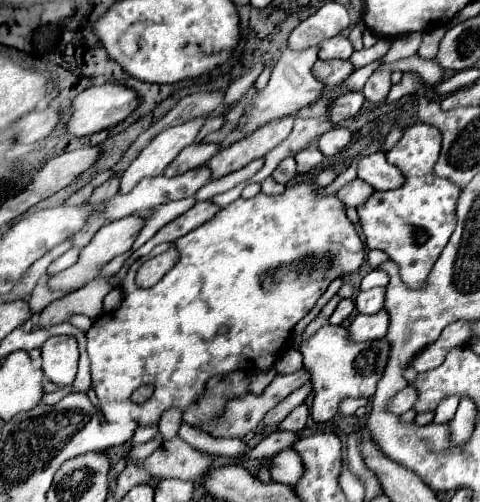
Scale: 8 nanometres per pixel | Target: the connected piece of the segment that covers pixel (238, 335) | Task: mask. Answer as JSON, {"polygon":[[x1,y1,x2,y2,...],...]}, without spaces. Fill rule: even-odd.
{"polygon":[[300,180,300,182,292,182,286,186,286,190,282,194,256,194,254,198,238,198,234,200,232,204,228,204,226,208,222,208,212,220,204,222,202,226,194,228,192,232,188,232,186,236,178,238,174,242,174,248,178,250,180,258,176,262,176,266,152,288,148,290,140,290,136,284,134,284,134,276,136,276,136,268,140,268,140,264,144,260,150,260,154,258,156,254,160,252,166,252,172,244,170,242,164,242,164,244,158,244,146,258,138,258,130,268,128,268,128,274,122,282,122,292,124,292,124,302,120,304,120,308,116,312,106,312,104,316,96,318,92,328,86,332,86,352,90,356,90,374,92,374,92,388,100,400,100,408,106,416,108,422,116,422,118,420,134,420,138,426,150,426,150,424,158,424,160,422,160,416,170,410,170,408,178,408,178,410,186,410,190,404,198,402,198,398,204,394,204,388,206,388,206,380,210,376,226,376,234,370,248,370,248,372,260,372,260,370,268,370,274,366,276,358,280,356,280,352,284,350,286,342,288,342,288,336,292,332,292,328,314,308,316,300,322,296,322,292,330,286,330,282,334,282,336,278,342,278,344,274,350,274,350,272,356,272,360,268,360,264,364,262,364,244,354,228,354,224,348,220,346,216,346,206,344,202,336,196,336,194,328,194,328,196,318,196,322,188,314,182,314,180],[142,384,152,384,156,386,154,388,154,396,148,398,148,402,144,404,132,404,130,396,132,392,142,386]]}

